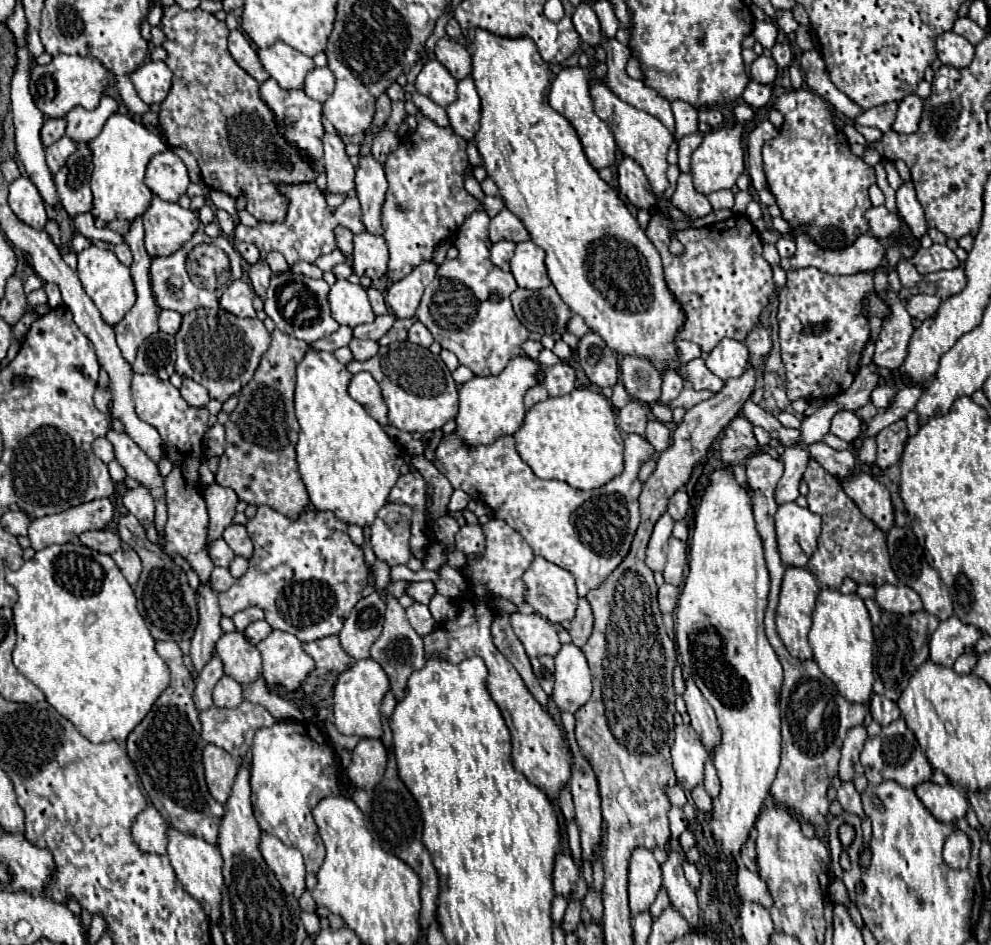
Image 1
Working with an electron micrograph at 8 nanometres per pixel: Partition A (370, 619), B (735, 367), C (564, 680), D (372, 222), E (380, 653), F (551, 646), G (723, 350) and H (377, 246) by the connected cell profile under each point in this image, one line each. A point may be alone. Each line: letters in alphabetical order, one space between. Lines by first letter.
A
B G
C
D
E
F
H

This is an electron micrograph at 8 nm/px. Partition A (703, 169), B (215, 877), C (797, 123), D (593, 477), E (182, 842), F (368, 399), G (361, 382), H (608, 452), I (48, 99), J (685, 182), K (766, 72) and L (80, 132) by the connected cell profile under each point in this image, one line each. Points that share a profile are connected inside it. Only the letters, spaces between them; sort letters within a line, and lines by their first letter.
A
B E
C
D H
F G
I
J
K
L

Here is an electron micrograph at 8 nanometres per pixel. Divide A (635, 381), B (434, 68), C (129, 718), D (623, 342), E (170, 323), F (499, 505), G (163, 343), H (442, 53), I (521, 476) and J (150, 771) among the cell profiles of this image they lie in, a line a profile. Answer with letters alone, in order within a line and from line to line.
A
B
C
D
E
F I
G
H
J

